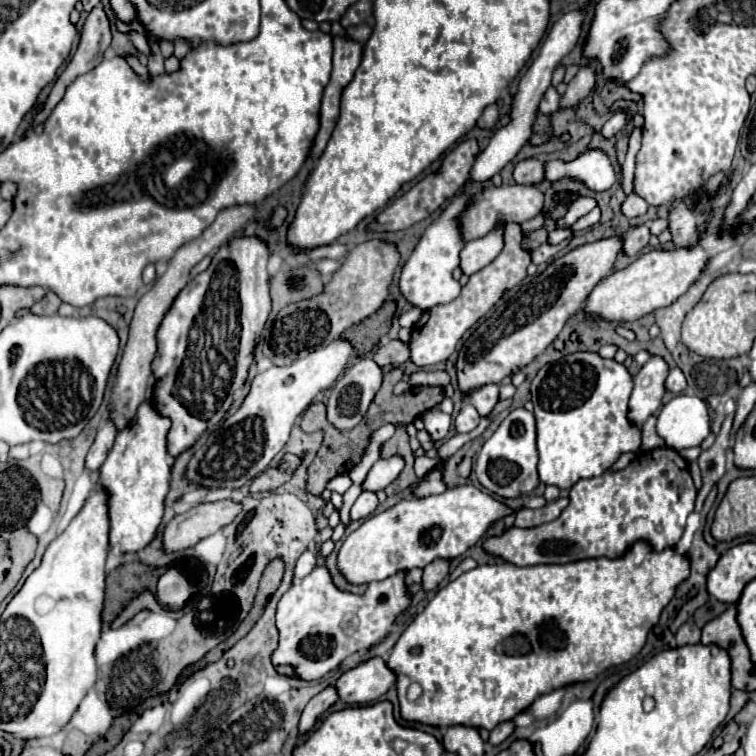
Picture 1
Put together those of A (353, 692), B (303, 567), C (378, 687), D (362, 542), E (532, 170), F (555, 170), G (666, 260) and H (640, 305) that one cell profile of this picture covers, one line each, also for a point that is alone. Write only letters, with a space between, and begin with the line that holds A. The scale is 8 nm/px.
A C
B
D
E
F
G H

